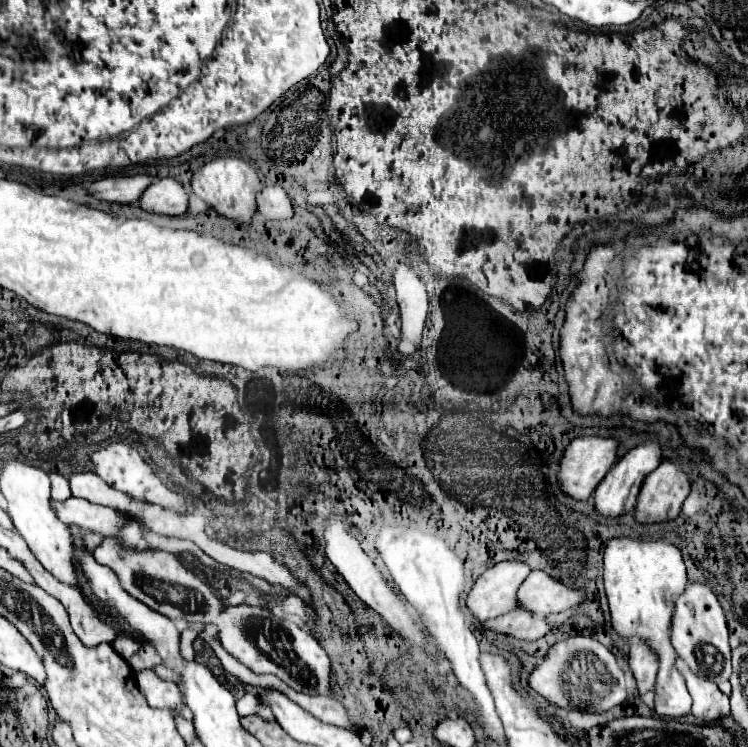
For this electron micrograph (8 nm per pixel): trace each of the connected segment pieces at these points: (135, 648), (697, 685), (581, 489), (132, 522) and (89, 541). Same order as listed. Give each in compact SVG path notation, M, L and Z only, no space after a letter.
M119 634L119 638L113 642L113 648L125 658L129 660L135 652L139 652L143 646L141 638L135 638L133 634Z
M683 668L683 676L687 678L687 688L693 696L691 714L699 724L713 724L729 716L729 696L725 696L715 682L695 676L689 668Z
M585 436L585 438L575 438L567 450L565 456L561 458L559 472L557 472L557 482L563 494L567 494L573 500L587 500L597 484L603 480L611 464L615 462L615 450L617 442L611 438L599 438L599 436Z
M129 518L129 524L117 534L117 538L127 546L127 548L149 548L149 544L143 538L143 522L137 518Z
M83 530L83 546L85 546L87 550L93 552L93 550L101 544L101 540L103 540L101 534L95 534L95 532L89 532L89 530Z

